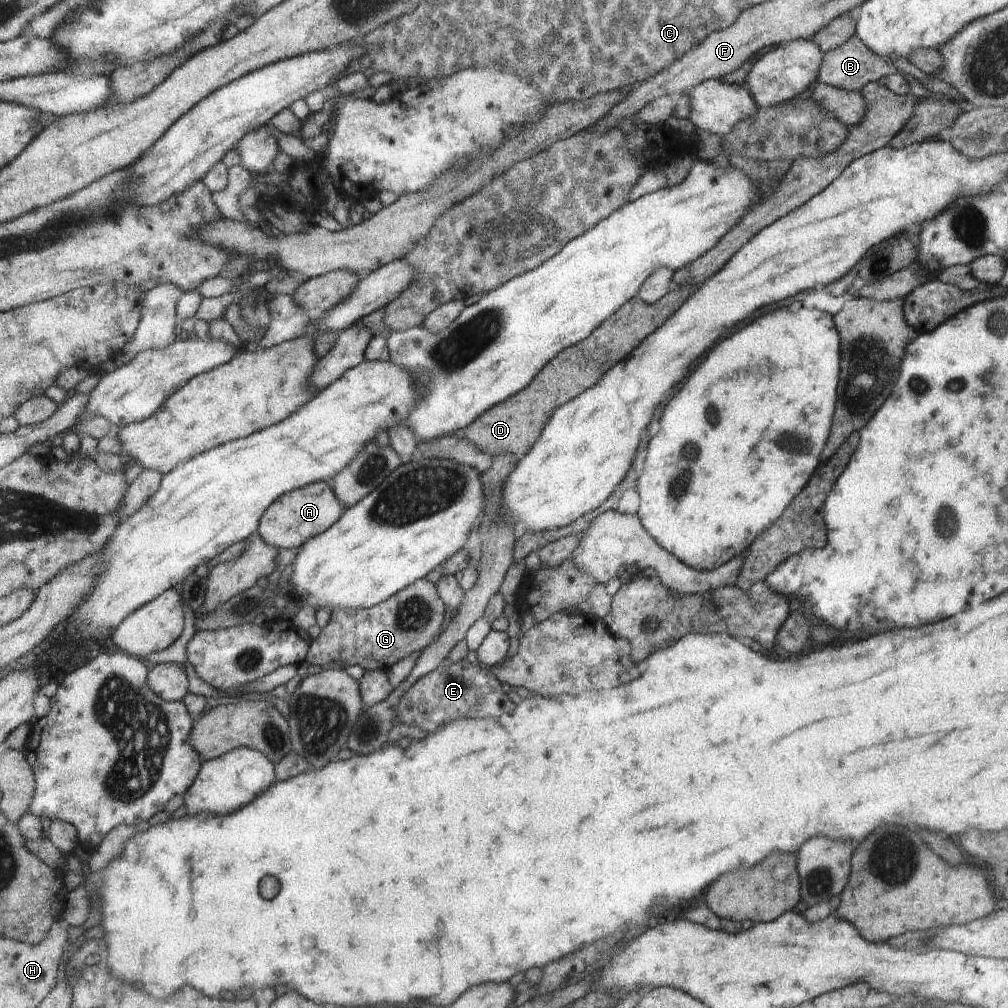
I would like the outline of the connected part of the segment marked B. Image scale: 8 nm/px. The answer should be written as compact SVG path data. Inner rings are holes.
M856 35L850 36L842 46L838 46L830 52L823 52L823 54L817 80L820 83L828 84L828 86L846 90L846 92L860 92L868 82L878 82L882 76L887 77L896 70L904 70L907 59L894 56L894 58L886 60L886 58L874 54Z

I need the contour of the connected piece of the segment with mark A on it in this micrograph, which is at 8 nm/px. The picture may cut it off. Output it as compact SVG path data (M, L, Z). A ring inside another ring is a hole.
M319 481L279 497L260 518L260 529L257 532L266 543L277 549L299 548L310 538L330 529L330 526L342 517L344 511L345 508L331 484Z

